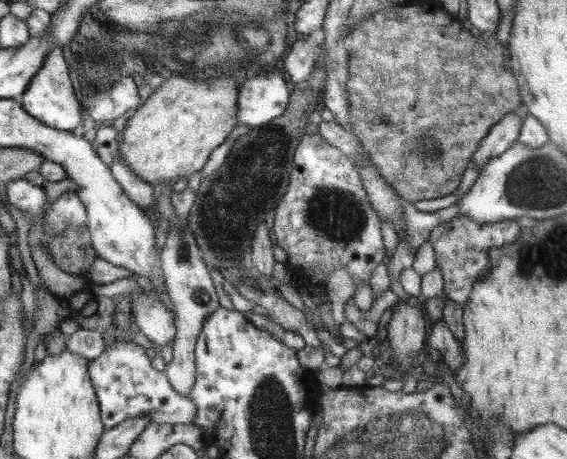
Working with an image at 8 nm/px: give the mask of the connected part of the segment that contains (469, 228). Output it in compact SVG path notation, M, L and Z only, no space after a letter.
M455 216L433 227L427 241L434 249L434 265L440 268L443 274L443 293L447 295L447 299L463 307L472 292L473 284L479 281L479 277L485 277L488 249L511 243L516 239L520 229L515 219L480 224L467 216Z

